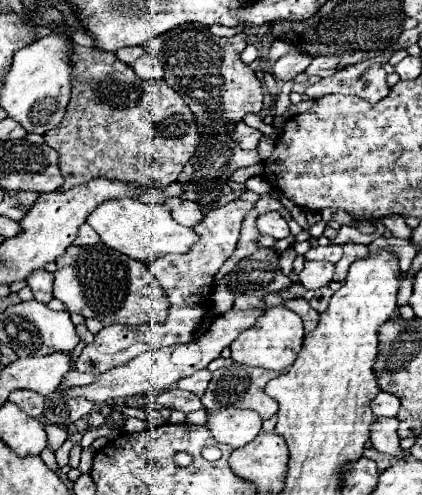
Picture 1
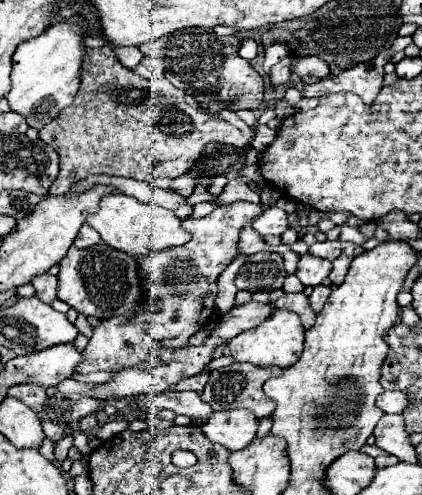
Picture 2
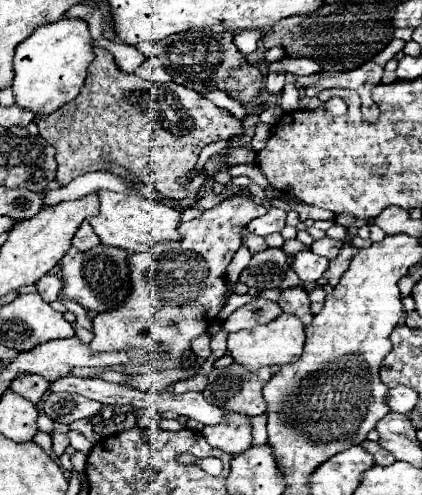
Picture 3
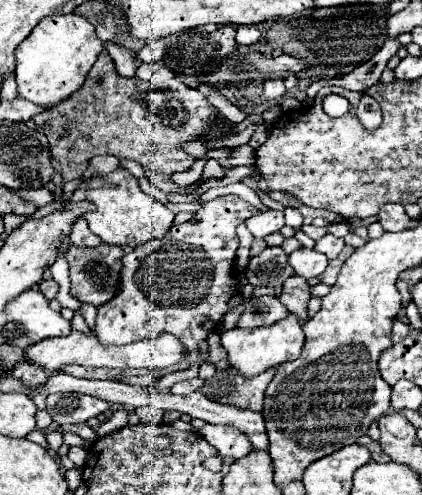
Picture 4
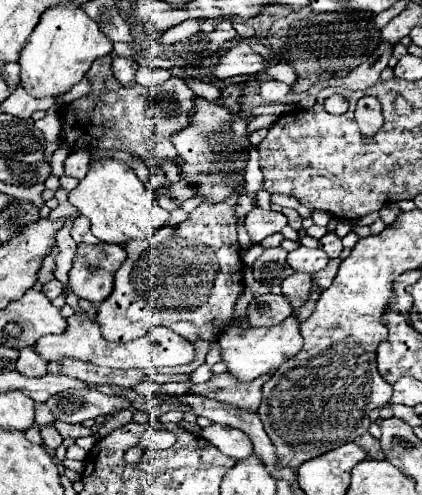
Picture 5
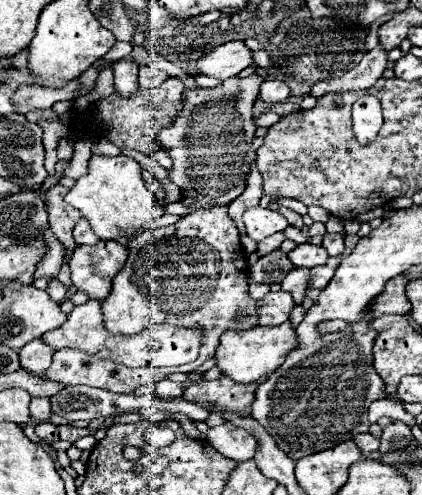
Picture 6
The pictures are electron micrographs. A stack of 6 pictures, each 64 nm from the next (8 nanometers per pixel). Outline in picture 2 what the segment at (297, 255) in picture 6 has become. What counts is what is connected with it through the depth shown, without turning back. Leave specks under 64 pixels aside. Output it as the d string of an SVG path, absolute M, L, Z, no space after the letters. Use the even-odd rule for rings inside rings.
M304 254L304 256L300 256L296 276L300 278L300 282L304 286L316 286L330 274L330 270L332 270L330 260L320 260L312 254Z

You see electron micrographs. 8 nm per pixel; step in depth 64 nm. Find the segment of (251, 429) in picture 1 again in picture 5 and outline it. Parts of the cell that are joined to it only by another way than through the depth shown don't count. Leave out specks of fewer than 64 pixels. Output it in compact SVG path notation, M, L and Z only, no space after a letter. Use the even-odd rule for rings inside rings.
M212 424L210 428L204 428L200 434L204 440L214 444L222 454L234 458L234 460L244 460L248 458L254 448L252 442L248 440L246 432L240 432L236 428L228 428L222 424Z

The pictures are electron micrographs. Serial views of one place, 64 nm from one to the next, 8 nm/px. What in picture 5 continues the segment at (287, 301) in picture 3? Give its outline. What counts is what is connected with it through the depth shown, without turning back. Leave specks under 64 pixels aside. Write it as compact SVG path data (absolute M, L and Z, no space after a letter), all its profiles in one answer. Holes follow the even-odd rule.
M294 272L282 282L282 294L292 302L294 310L298 310L310 294L310 286L312 286L312 276L310 274Z

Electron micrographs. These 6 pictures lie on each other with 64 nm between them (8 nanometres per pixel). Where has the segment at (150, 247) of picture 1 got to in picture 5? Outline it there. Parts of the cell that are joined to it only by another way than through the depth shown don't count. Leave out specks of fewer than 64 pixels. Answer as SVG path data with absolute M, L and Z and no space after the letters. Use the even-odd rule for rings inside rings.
M114 158L94 160L86 178L82 178L80 184L68 192L68 202L90 220L92 234L98 240L112 244L126 244L132 238L152 236L170 218L170 214L160 208L156 196L144 188L136 172L126 162Z

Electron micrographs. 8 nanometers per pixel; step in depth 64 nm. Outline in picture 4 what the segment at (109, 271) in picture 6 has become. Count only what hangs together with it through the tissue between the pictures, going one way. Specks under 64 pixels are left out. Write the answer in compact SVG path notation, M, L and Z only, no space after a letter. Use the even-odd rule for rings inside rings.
M100 244L96 248L72 246L66 256L70 262L70 280L72 280L70 294L78 302L90 302L98 308L118 294L120 268L122 268L122 256L124 256L124 250L120 246L110 246L110 244Z

